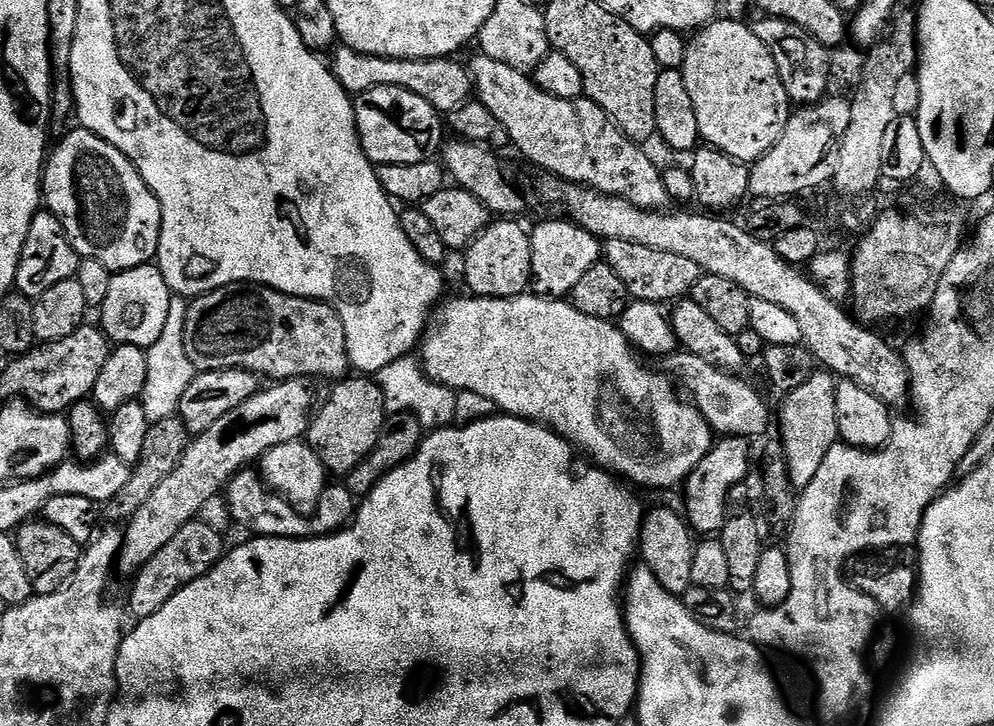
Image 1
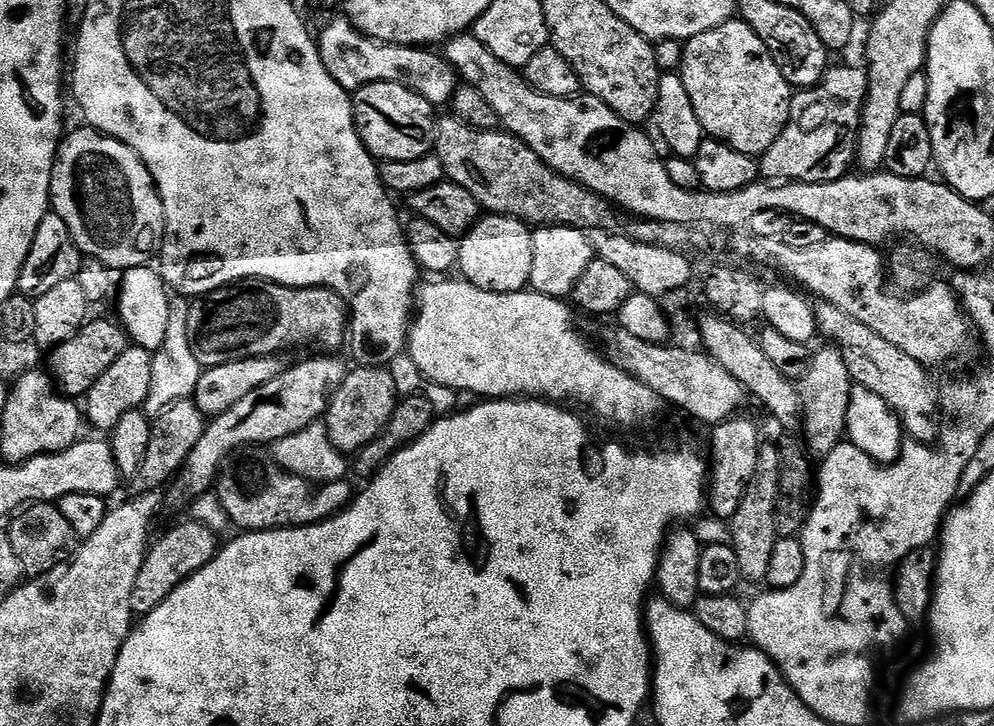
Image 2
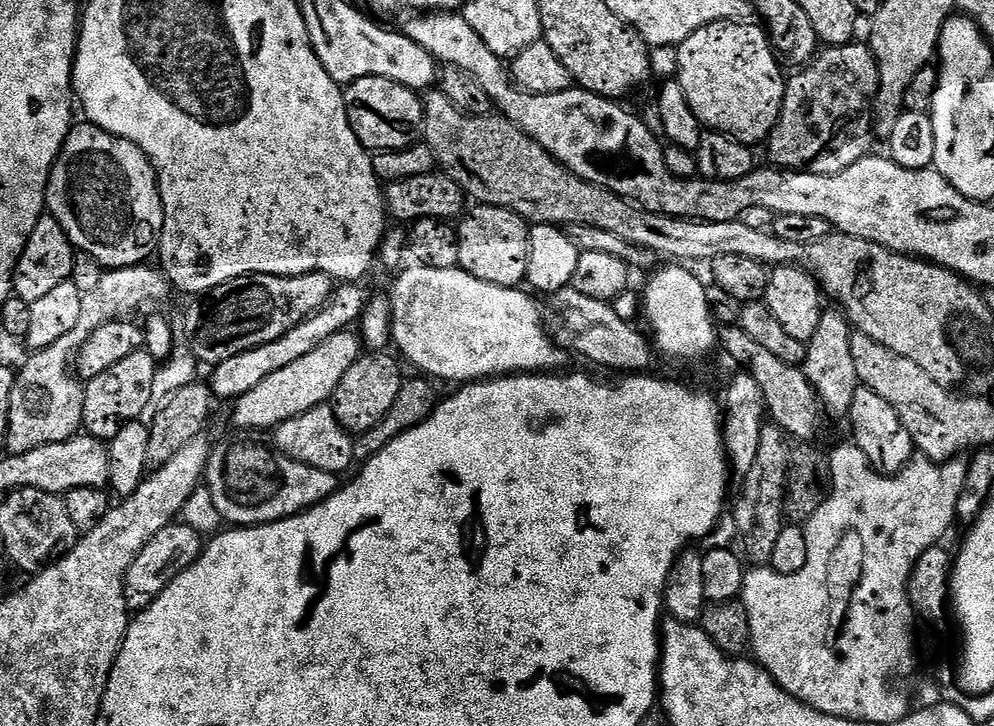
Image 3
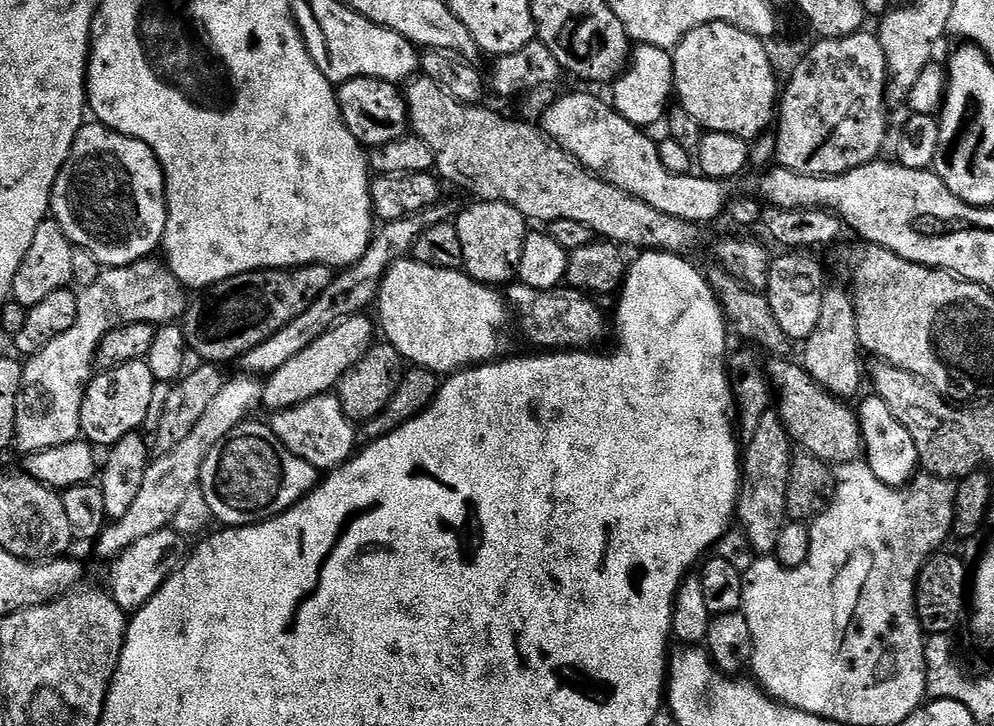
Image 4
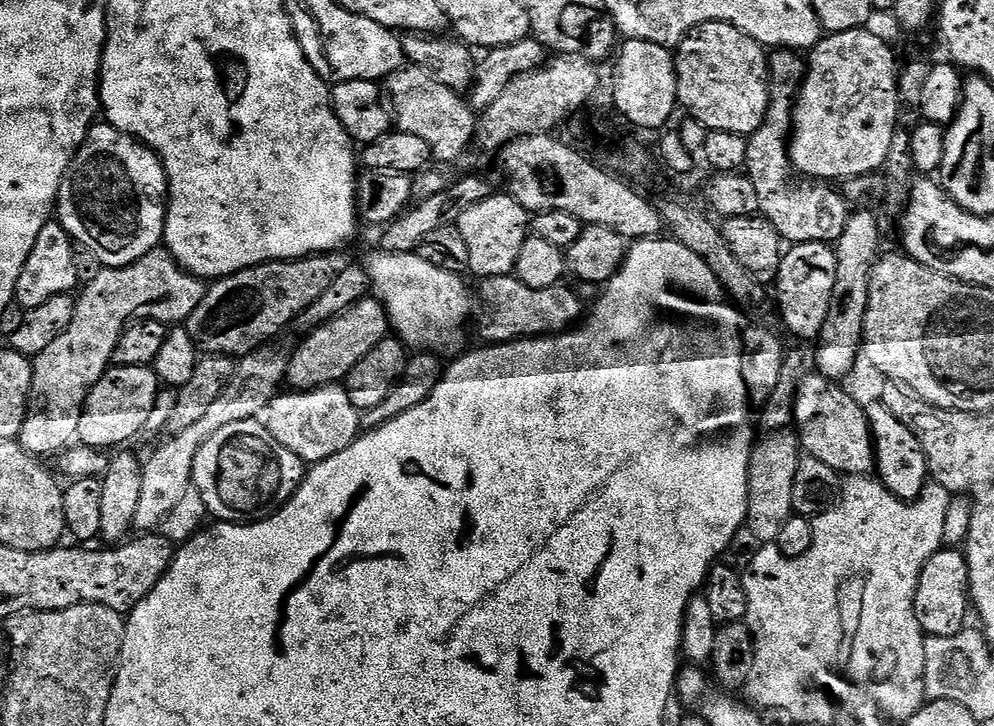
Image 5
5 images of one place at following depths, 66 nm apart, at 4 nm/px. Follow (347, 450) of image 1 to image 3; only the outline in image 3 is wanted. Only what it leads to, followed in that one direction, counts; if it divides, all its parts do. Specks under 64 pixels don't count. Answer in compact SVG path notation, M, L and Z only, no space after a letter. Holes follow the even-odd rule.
M387 351L361 355L360 360L342 374L342 382L338 382L338 390L332 396L330 406L341 427L349 434L359 434L378 426L390 406L394 406L394 398L398 398L402 375L396 365L397 357L388 355Z

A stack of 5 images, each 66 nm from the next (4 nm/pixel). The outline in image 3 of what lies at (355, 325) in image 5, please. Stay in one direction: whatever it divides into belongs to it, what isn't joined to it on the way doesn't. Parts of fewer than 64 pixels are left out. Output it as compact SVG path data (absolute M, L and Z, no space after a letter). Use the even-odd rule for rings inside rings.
M345 330L326 338L326 342L322 342L322 346L317 346L315 350L310 350L306 358L298 358L298 362L270 374L270 378L262 378L254 390L239 397L234 404L236 409L232 412L233 422L240 428L274 430L282 422L290 422L290 418L306 414L306 410L328 404L338 390L338 382L342 382L342 374L346 374L346 370L350 370L350 366L354 366L361 355L362 340L355 331Z

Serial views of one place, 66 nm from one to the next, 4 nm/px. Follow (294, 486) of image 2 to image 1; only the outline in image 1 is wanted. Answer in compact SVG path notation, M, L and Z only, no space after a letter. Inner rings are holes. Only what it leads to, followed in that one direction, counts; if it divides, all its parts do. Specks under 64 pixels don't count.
M252 466L237 472L236 477L228 483L226 503L230 509L231 519L249 524L256 536L298 536L301 538L327 536L340 531L341 528L347 528L352 523L358 507L357 497L352 495L347 483L332 482L324 489L322 498L315 504L313 512L316 513L313 516L307 516L304 513L307 511L293 504L288 496L265 483L261 473Z

